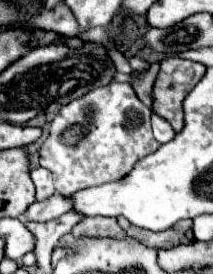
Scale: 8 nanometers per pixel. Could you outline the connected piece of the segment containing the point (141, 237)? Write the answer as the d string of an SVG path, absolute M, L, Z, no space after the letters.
M119 216L119 226L135 240L147 244L147 246L153 246L153 248L159 248L159 250L167 250L167 248L173 248L173 246L179 246L179 244L191 244L193 238L191 238L191 226L193 222L191 220L181 220L177 222L175 226L163 230L163 232L151 232L151 230L143 230L143 228L137 228L133 226L127 218Z

